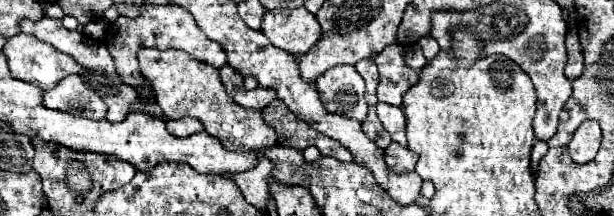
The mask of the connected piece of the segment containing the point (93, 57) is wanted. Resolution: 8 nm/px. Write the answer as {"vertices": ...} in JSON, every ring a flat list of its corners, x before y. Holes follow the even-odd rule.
{"vertices":[[47,16,41,18,39,22,21,20,21,32,23,32,23,34,31,34,31,36,35,36,35,38,39,38,39,40,51,44,51,46,55,46,59,52,65,52,65,54,69,54,73,60,77,60,77,62,83,66,83,70,85,70,85,72,79,74,79,76,81,76,81,78,85,80,85,84,87,84,89,88,93,88,95,92,103,92,103,94,111,96,111,94,117,94,117,88,123,84,123,82,121,82,121,76,119,76,117,70,115,70,115,62,113,62,113,58,111,58,107,46,101,44,101,42,97,42,97,40,93,40,93,38,87,36,87,34,79,34,79,32,67,30,67,28,61,24,61,20,47,18],[97,78,107,80,107,84,105,84,105,82,97,82]]}

